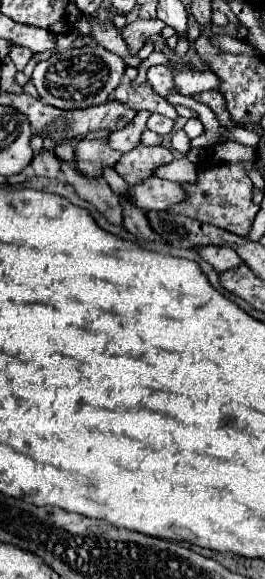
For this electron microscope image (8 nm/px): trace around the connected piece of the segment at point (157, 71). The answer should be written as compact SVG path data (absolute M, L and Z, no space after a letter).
M169 62L169 64L157 64L151 66L147 70L147 82L153 86L153 90L161 96L169 96L169 94L177 94L175 88L175 78L173 78L173 70L175 68L187 68L187 70L195 70L193 64L187 62Z

